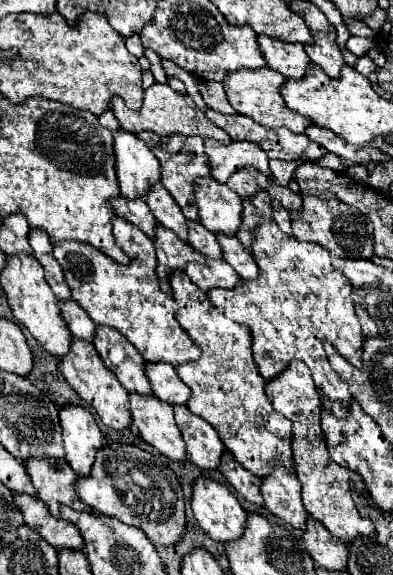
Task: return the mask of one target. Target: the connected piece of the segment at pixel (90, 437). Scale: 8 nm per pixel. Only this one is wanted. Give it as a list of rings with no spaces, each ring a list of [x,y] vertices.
[[[67,404],[59,408],[59,420],[63,430],[61,434],[65,460],[79,476],[89,474],[95,460],[95,452],[101,448],[103,438],[93,414],[87,408]]]

